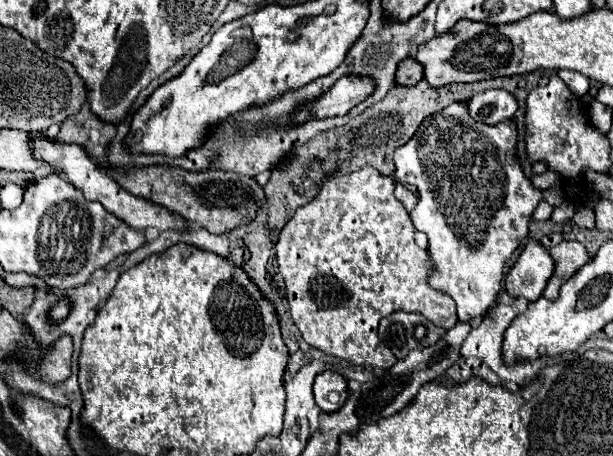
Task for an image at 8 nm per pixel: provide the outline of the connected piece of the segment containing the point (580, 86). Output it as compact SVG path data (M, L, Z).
M558 70L558 76L566 82L566 86L572 90L574 96L582 98L588 94L588 86L590 86L590 80L578 72L572 72L572 70Z

